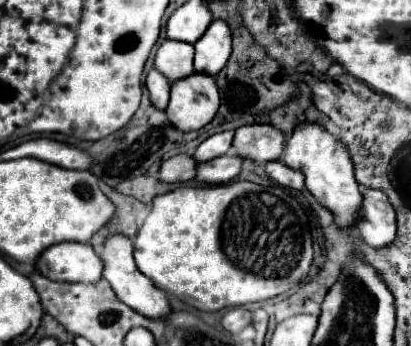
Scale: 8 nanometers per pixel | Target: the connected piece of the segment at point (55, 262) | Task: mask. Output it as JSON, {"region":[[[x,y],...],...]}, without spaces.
{"region":[[[57,243],[43,251],[37,271],[53,281],[95,283],[103,277],[103,261],[89,243]]]}

